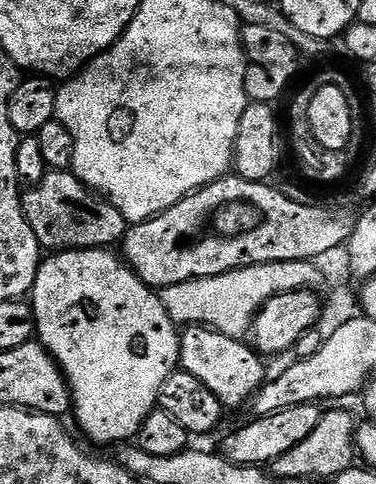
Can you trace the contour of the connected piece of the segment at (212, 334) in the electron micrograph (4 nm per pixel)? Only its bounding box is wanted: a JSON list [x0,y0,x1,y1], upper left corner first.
[178,326,268,411]

